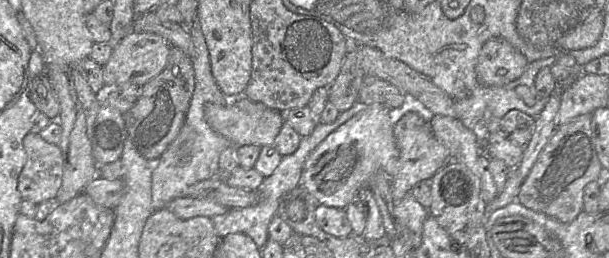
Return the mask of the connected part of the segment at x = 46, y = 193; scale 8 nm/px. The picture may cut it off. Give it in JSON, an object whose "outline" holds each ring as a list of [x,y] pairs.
{"outline":[[[29,132],[23,139],[26,163],[18,177],[22,199],[38,205],[55,200],[62,183],[63,156],[58,145],[46,142],[39,133]]]}

